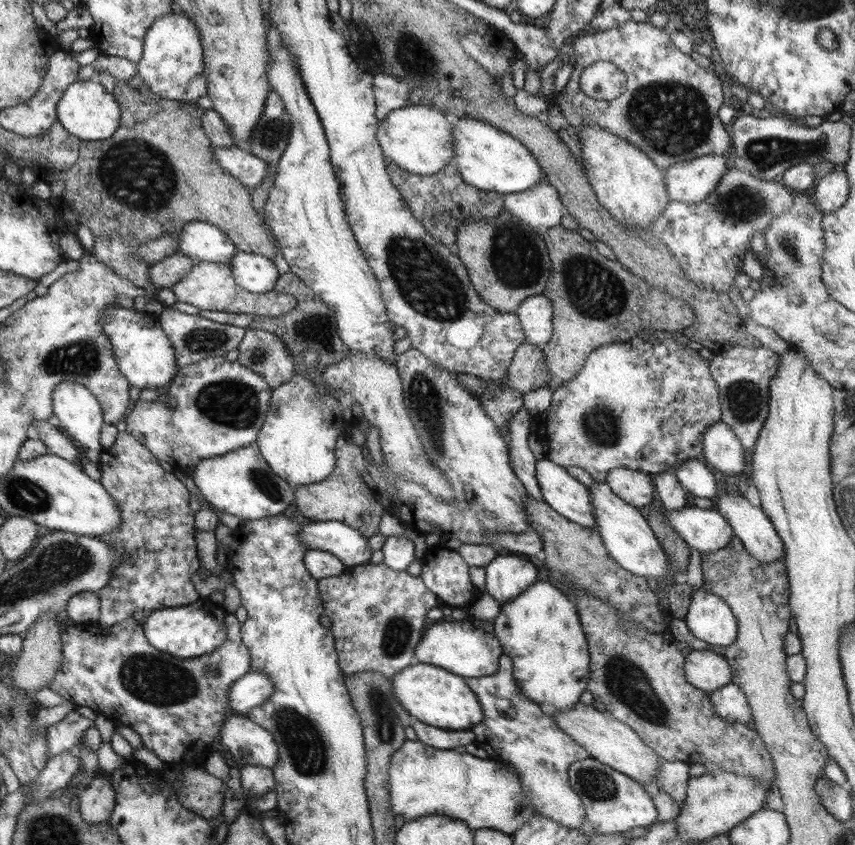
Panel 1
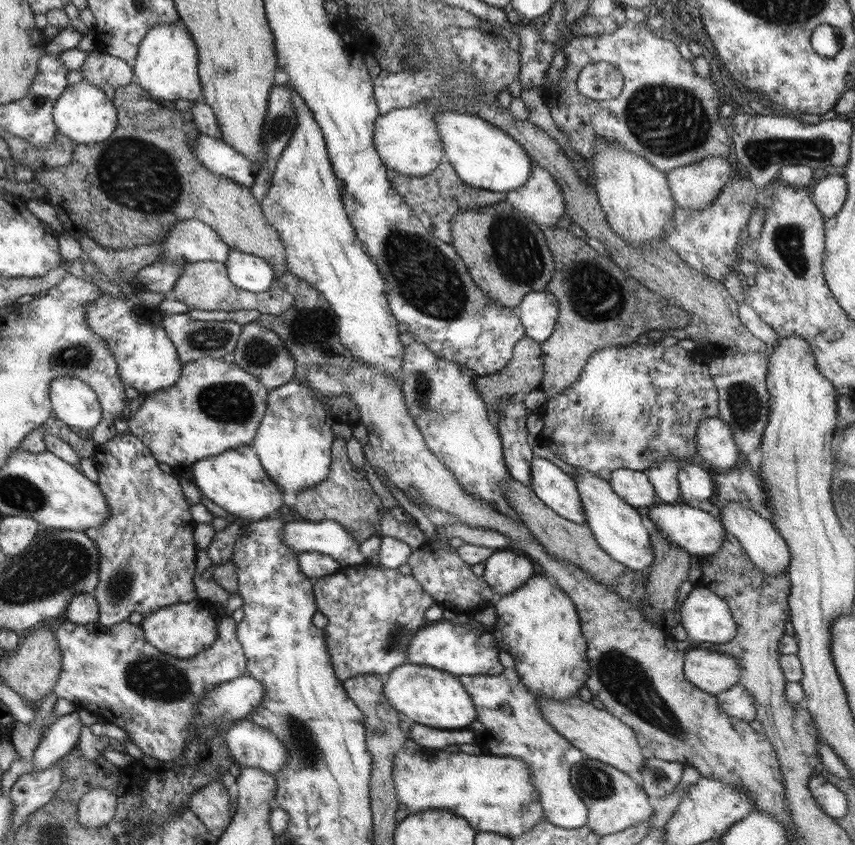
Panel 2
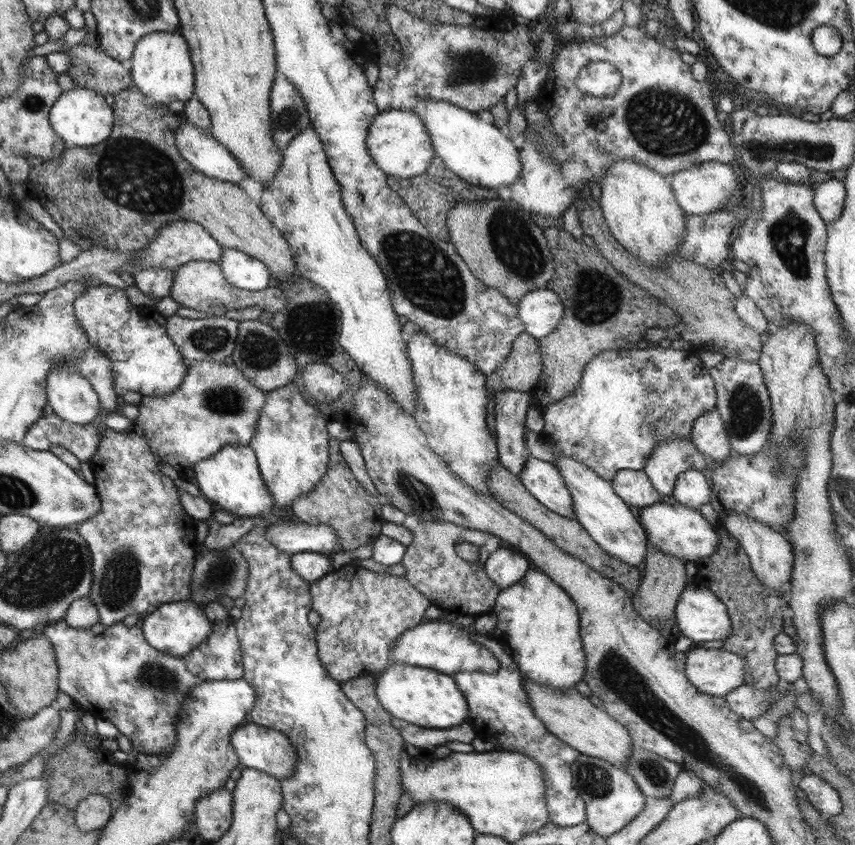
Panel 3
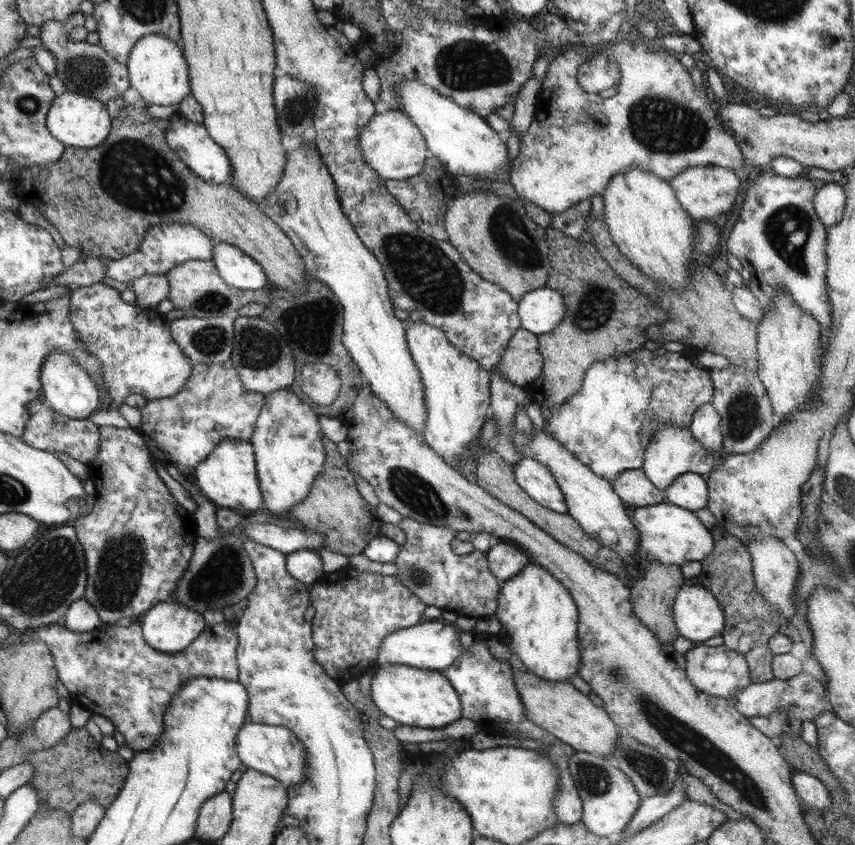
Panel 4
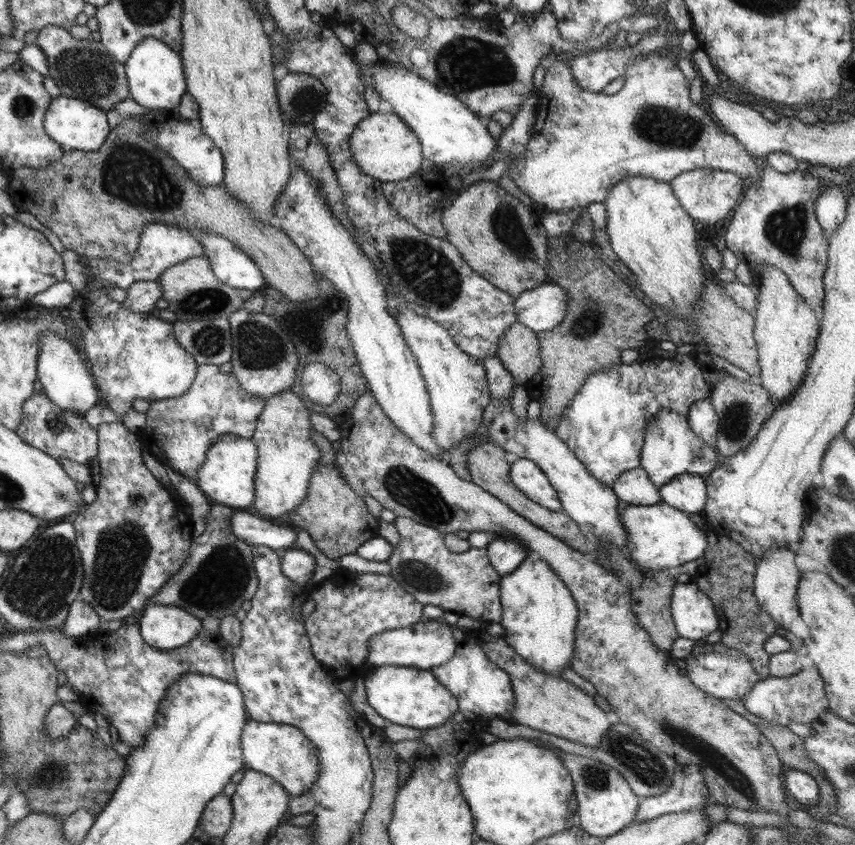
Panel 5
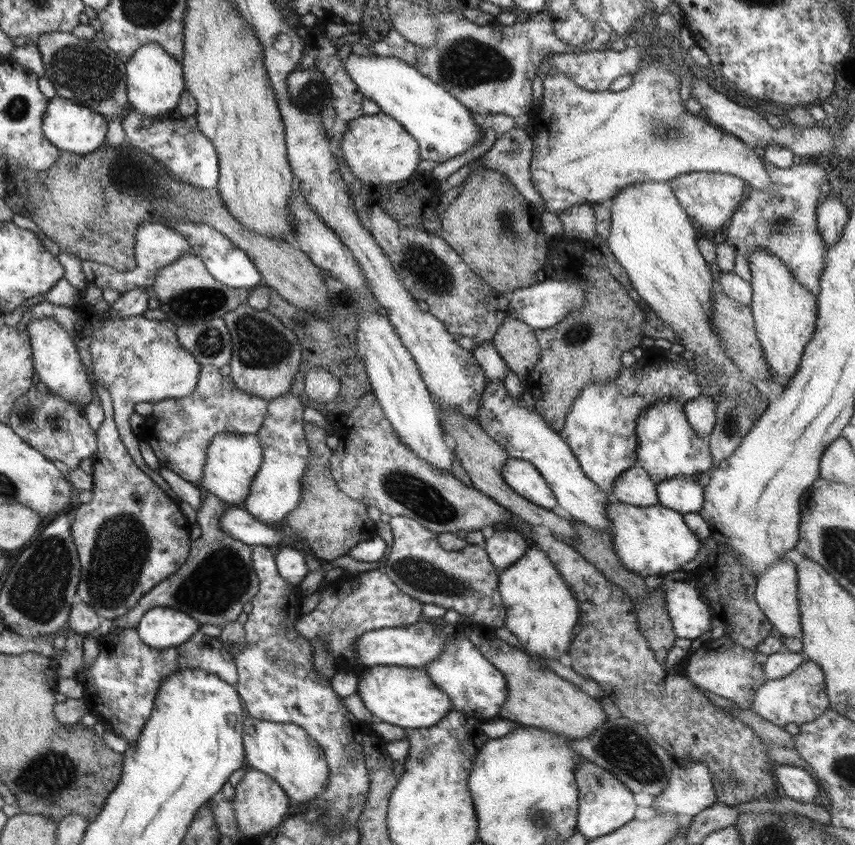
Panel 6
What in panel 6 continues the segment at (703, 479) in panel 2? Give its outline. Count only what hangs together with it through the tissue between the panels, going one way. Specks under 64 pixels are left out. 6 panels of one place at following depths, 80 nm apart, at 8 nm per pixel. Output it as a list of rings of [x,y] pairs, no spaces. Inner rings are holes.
[[[680,476],[656,485],[659,503],[682,514],[698,512],[702,508],[705,499],[703,488],[696,476]]]

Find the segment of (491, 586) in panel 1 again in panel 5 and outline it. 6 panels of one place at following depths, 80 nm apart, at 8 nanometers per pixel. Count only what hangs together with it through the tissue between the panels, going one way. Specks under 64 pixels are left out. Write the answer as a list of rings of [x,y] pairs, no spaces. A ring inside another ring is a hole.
[[[495,536],[486,550],[490,564],[500,576],[514,572],[529,554],[524,545],[510,536]]]

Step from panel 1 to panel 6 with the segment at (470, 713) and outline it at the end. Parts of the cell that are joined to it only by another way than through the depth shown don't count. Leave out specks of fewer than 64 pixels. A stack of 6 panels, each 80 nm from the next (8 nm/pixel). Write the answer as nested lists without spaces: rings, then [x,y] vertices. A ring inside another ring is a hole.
[[[395,666],[367,667],[359,674],[357,693],[364,706],[380,721],[400,728],[423,729],[431,727],[453,709],[448,695],[442,692],[423,668]]]

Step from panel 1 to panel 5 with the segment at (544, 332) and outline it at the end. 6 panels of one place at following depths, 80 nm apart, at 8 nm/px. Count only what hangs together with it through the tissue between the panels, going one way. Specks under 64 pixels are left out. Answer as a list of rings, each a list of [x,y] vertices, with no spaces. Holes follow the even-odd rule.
[[[541,284],[515,296],[518,322],[537,334],[552,331],[564,321],[569,294],[556,284]]]

